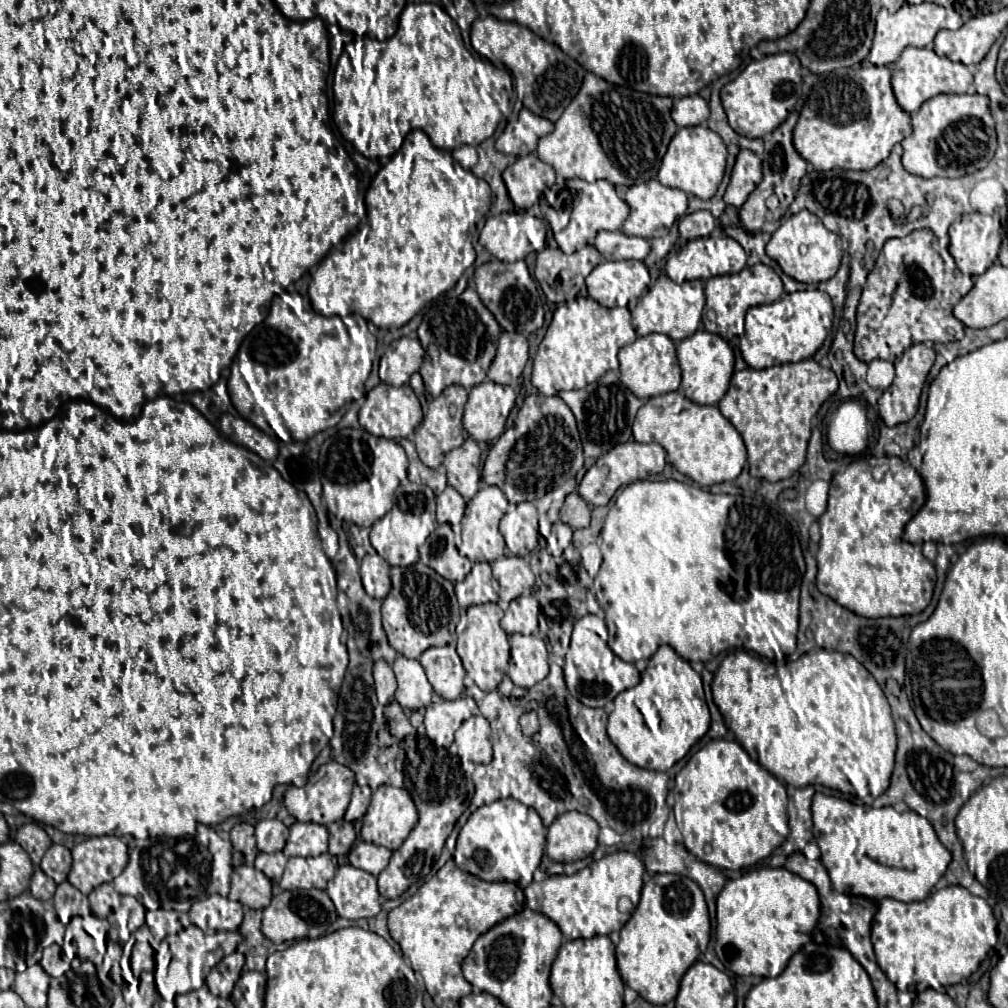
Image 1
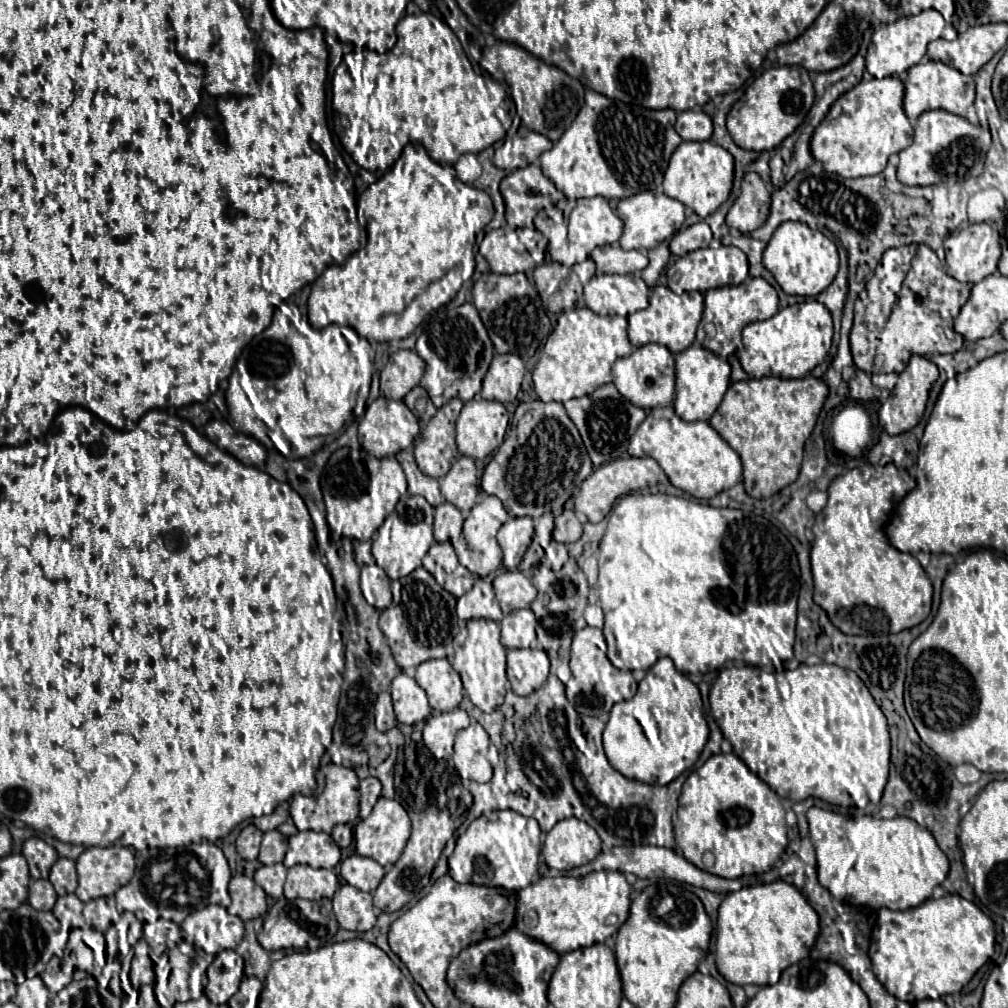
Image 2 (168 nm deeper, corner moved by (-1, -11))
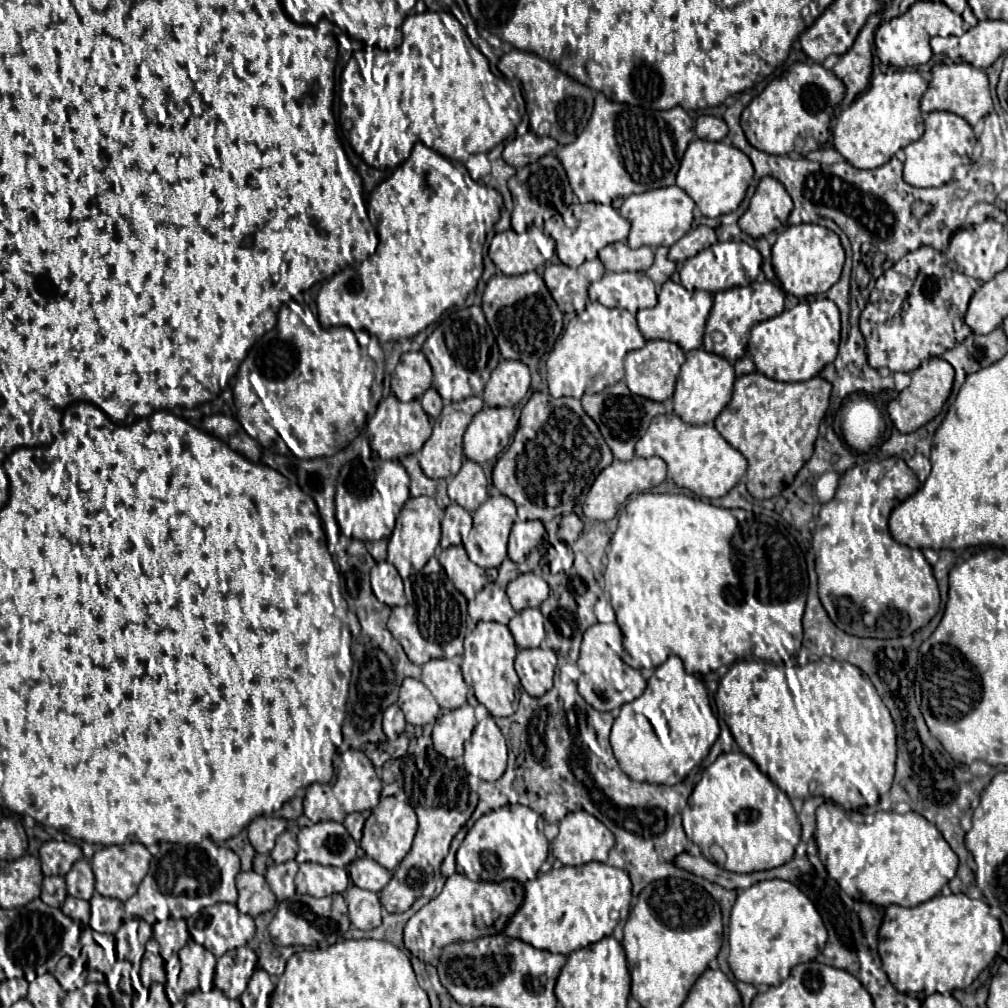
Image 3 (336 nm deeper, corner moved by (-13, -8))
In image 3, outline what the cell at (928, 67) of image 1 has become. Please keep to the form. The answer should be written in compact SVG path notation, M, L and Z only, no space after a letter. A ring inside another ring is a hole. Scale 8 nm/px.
M938 63L932 67L932 79L928 83L928 89L922 97L922 113L930 111L950 111L960 117L964 117L970 125L976 125L978 119L988 115L992 111L992 97L990 97L990 85L988 75L982 69L976 69L968 63Z

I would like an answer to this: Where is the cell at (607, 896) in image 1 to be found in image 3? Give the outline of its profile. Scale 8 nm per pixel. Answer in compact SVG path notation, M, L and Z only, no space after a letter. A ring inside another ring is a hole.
M606 863L550 869L528 881L524 889L524 903L516 911L516 917L508 921L504 933L550 953L568 955L610 937L616 925L628 919L631 909L632 883L628 873Z

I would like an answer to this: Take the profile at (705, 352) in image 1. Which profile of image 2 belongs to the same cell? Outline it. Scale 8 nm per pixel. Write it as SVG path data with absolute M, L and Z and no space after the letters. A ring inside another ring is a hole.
M692 344L684 352L676 354L676 398L674 398L674 410L676 414L686 420L710 420L710 416L716 412L716 408L722 402L724 392L730 384L730 364L712 354L710 350Z

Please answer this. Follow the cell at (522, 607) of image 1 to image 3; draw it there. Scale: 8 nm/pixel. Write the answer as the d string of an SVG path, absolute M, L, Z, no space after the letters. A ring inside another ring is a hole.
M522 609L516 613L516 617L508 623L508 629L512 631L518 649L526 647L540 647L544 641L544 617L540 609Z

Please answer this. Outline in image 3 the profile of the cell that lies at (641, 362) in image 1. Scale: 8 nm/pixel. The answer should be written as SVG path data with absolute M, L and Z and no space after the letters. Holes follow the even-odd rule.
M648 341L642 349L636 349L636 351L626 355L626 359L624 359L624 369L626 369L624 381L632 393L662 403L662 401L672 399L682 363L684 363L684 351L676 343Z

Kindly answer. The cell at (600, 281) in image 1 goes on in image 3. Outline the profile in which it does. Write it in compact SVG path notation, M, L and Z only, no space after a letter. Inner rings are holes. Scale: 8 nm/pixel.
M606 273L590 285L590 299L636 313L656 305L656 285L646 273Z

